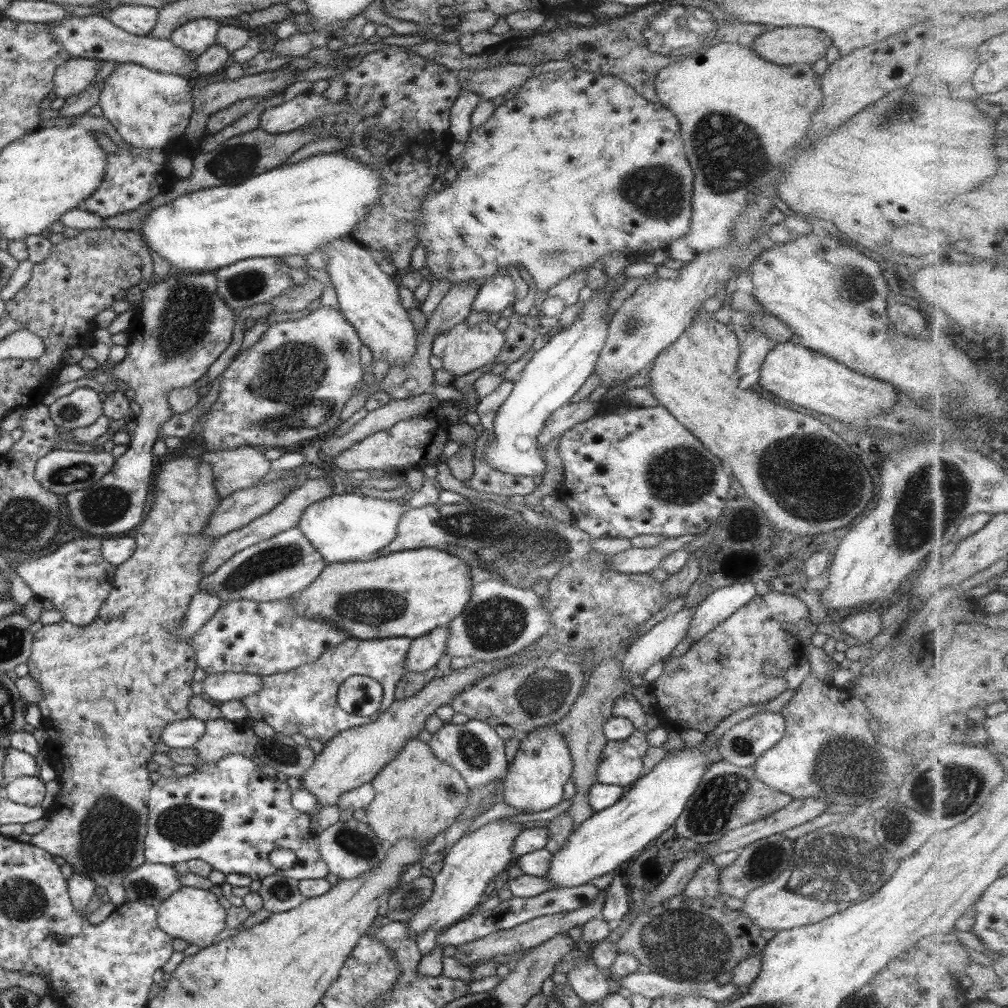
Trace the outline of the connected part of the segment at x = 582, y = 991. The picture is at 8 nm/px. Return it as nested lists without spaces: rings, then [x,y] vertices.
[[[579,957],[579,964],[566,976],[572,985],[573,991],[583,1002],[596,1003],[603,1000],[610,989],[610,982],[603,974],[603,970],[593,962],[591,957]]]

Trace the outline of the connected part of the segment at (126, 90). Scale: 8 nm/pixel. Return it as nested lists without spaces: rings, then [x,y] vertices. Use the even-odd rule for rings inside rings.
[[[117,63],[104,82],[98,106],[124,142],[139,150],[154,150],[185,136],[193,113],[193,79],[148,70],[140,64]]]

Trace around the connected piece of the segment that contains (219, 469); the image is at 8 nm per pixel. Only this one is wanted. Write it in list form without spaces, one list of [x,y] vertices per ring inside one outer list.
[[[246,445],[223,451],[208,451],[200,458],[202,462],[212,465],[220,498],[256,486],[271,470],[271,460],[260,450]]]

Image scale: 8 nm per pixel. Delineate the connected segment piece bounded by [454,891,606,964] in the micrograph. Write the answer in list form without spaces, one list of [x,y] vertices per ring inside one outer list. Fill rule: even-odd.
[[[600,891],[598,898],[596,898],[592,904],[581,906],[573,911],[539,916],[532,920],[517,924],[514,928],[499,930],[484,938],[473,940],[462,946],[456,946],[457,952],[454,958],[462,964],[472,964],[473,962],[482,961],[484,959],[489,960],[489,958],[495,954],[509,955],[510,953],[529,951],[531,948],[533,949],[540,946],[540,944],[546,942],[549,938],[552,938],[556,933],[566,933],[570,928],[582,926],[592,919],[603,920],[604,903],[606,903],[606,894],[604,894],[604,891]]]

